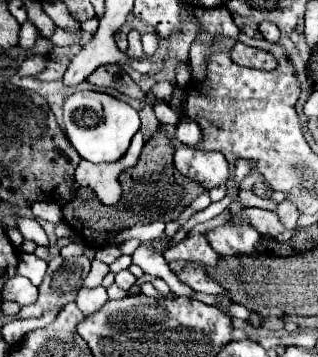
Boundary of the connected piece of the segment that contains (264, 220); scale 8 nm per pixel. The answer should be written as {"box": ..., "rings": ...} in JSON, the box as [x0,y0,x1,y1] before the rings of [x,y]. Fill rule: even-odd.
{"box":[232,207,286,237],"rings":[[[250,207],[250,209],[244,209],[238,217],[232,217],[232,221],[248,221],[250,225],[254,225],[262,235],[266,237],[278,237],[286,231],[286,227],[282,225],[278,213],[274,211],[266,211],[266,209],[256,209],[256,207]]]}

